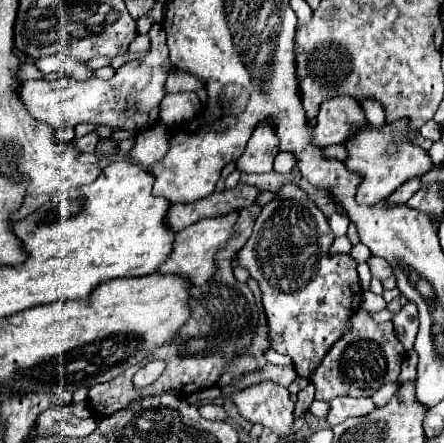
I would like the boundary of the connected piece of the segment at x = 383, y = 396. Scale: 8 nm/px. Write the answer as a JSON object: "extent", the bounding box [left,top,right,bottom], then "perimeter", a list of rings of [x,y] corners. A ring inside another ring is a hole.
{"extent":[371,381,399,407],"perimeter":[[[391,381],[391,383],[385,383],[379,391],[375,391],[375,395],[371,397],[373,401],[375,401],[375,405],[377,407],[383,407],[395,393],[397,393],[397,389],[399,389],[399,383],[397,381]]]}

